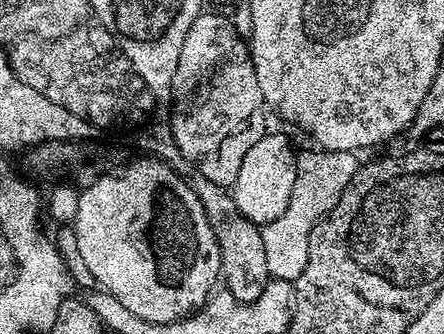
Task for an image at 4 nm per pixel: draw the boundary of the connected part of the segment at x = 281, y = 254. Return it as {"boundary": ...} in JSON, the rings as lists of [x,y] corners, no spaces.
{"boundary":[[[317,152],[301,155],[298,179],[288,208],[276,220],[261,227],[264,252],[268,255],[268,272],[271,279],[294,283],[308,264],[308,240],[315,224],[338,203],[339,196],[358,172],[359,155],[354,152]]]}

